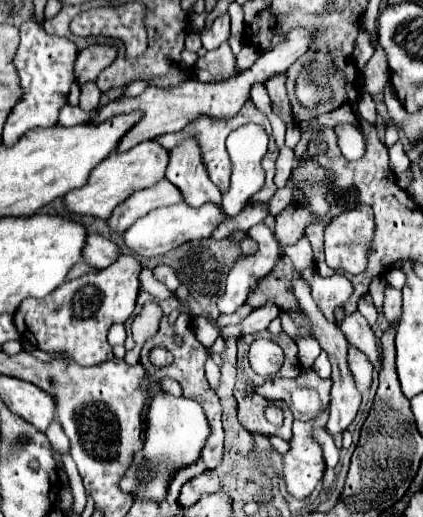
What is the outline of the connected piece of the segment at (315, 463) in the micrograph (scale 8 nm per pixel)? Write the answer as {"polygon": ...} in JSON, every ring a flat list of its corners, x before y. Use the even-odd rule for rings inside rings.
{"polygon":[[327,412,309,422,293,422,289,450,283,454,283,480,287,492,297,500,305,500,323,478,323,450,321,444,313,438,313,428,323,428,325,424]]}

